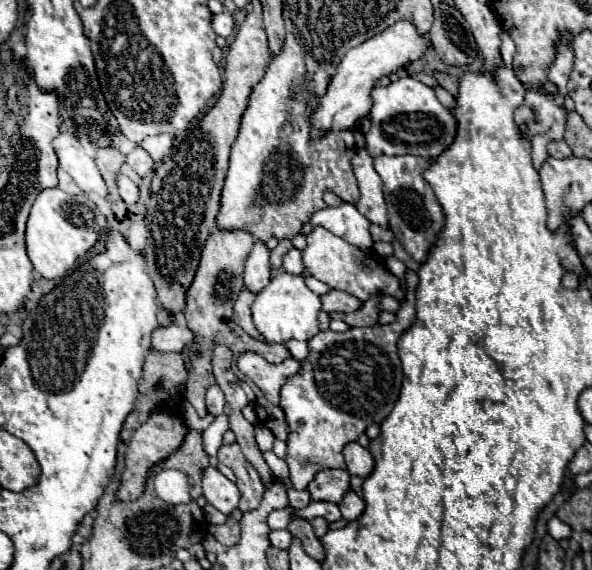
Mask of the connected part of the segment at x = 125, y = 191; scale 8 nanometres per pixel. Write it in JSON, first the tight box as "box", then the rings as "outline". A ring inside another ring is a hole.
{"box":[117,175,140,204],"outline":[[[117,175],[117,189],[123,201],[127,204],[134,204],[140,197],[139,188],[135,183],[131,183],[125,175]]]}

